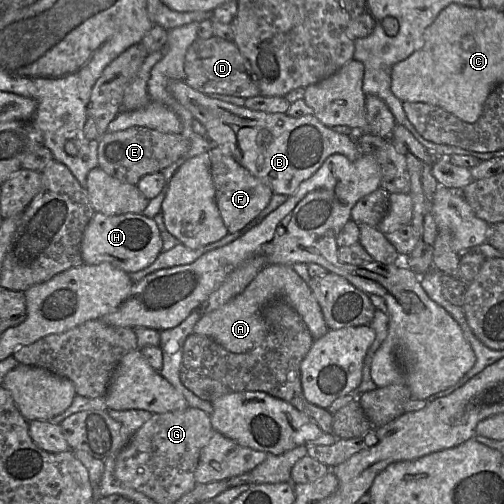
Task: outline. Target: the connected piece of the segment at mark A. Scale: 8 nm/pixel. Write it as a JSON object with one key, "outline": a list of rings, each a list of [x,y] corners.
{"outline":[[[269,264],[228,303],[214,311],[203,313],[196,322],[193,333],[213,339],[230,352],[251,351],[262,343],[267,333],[262,309],[275,300],[283,300],[297,311],[314,340],[321,338],[329,331],[321,307],[308,283],[292,269],[291,265]]]}

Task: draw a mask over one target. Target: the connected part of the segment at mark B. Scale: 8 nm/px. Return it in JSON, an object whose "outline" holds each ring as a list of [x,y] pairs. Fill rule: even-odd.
{"outline":[[[170,80],[167,89],[192,113],[195,119],[203,124],[213,145],[224,148],[236,162],[267,185],[273,193],[291,196],[300,183],[311,177],[332,154],[341,154],[349,160],[356,160],[361,155],[358,144],[349,135],[334,131],[321,123],[314,115],[291,117],[286,113],[251,110],[245,106],[237,106],[212,98],[193,89],[184,80]]]}

